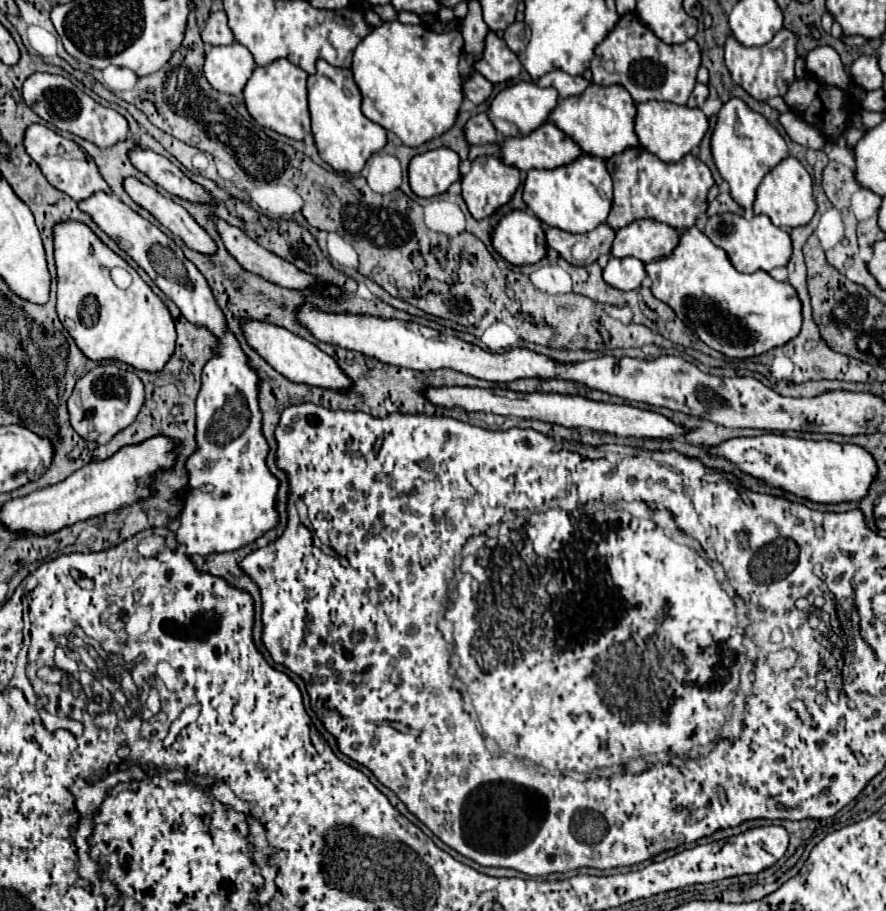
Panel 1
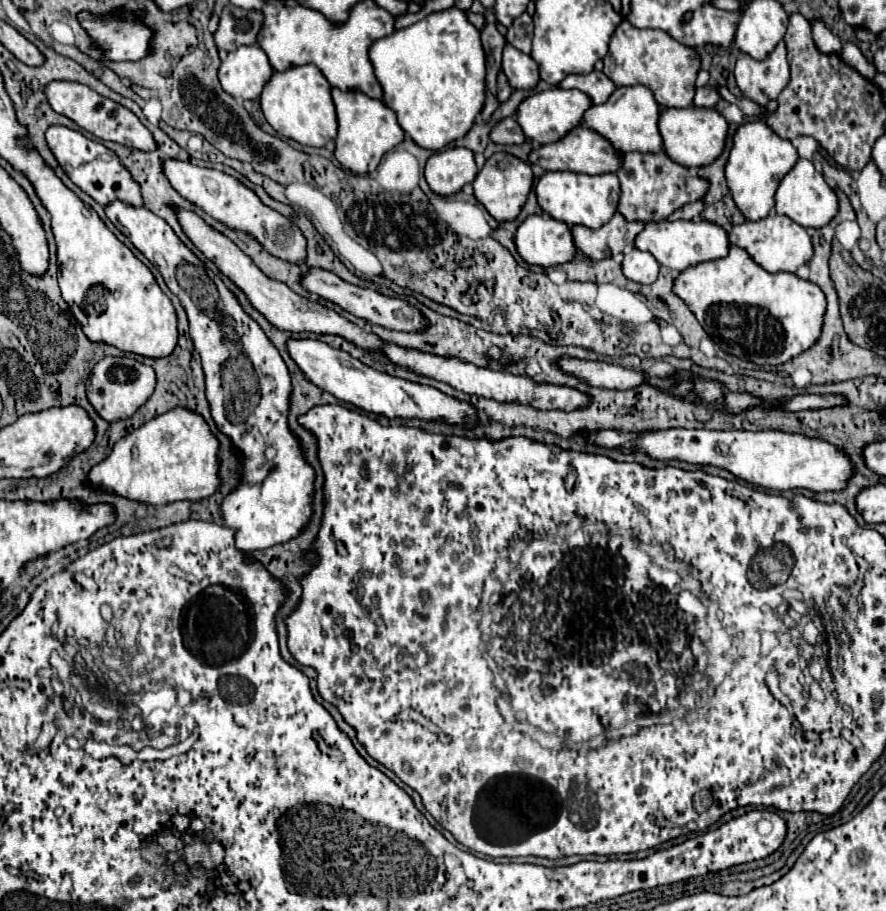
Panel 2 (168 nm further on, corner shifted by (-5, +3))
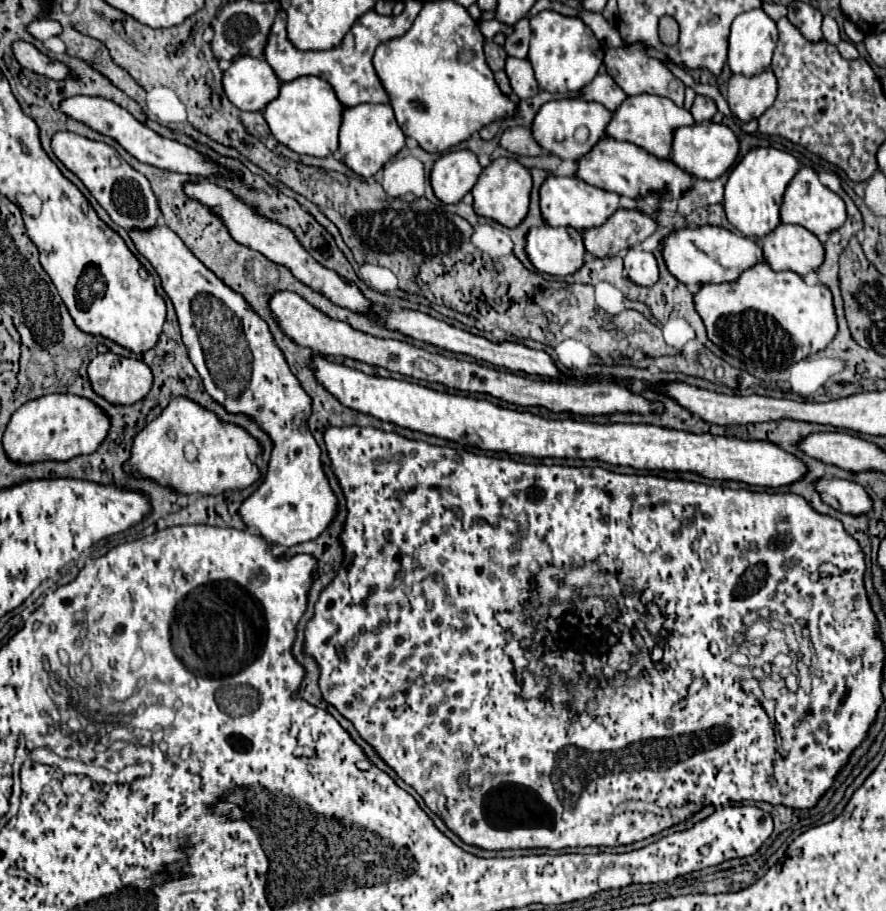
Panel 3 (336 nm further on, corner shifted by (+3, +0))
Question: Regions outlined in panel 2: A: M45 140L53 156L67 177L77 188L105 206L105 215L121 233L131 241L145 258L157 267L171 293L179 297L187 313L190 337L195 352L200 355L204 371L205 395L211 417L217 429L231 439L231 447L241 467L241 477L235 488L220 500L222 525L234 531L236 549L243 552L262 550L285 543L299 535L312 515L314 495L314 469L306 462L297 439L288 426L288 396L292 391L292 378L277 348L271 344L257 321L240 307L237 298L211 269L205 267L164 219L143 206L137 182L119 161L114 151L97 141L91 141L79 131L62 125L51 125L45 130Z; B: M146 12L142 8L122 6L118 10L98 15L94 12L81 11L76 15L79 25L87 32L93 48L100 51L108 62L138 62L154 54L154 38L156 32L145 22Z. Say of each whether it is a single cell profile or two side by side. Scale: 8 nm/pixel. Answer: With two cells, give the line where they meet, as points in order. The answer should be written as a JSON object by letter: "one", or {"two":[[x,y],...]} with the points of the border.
{"A":{"two":[[104,205],[112,199],[119,198],[135,206],[142,206]]},"B":"one"}

